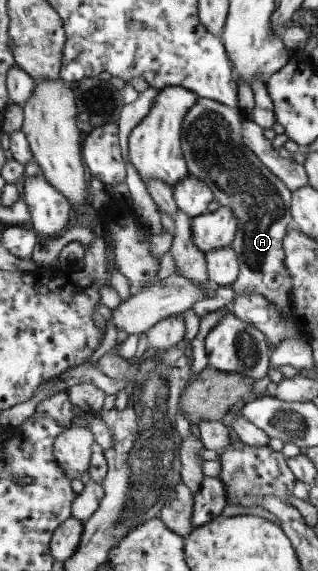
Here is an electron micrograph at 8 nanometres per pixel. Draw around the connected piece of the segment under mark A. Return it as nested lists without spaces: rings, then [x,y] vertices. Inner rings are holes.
[[[200,98],[190,109],[182,127],[182,150],[190,174],[204,180],[212,188],[214,197],[222,206],[228,206],[238,216],[240,229],[234,238],[233,248],[240,260],[240,274],[232,283],[233,299],[223,308],[206,313],[201,319],[201,329],[193,343],[194,362],[190,367],[192,380],[209,365],[205,345],[208,332],[233,311],[235,296],[258,292],[280,307],[283,313],[293,313],[293,279],[285,264],[284,237],[294,224],[292,215],[293,190],[274,175],[259,157],[244,143],[244,120],[237,107],[228,106],[213,99]]]

